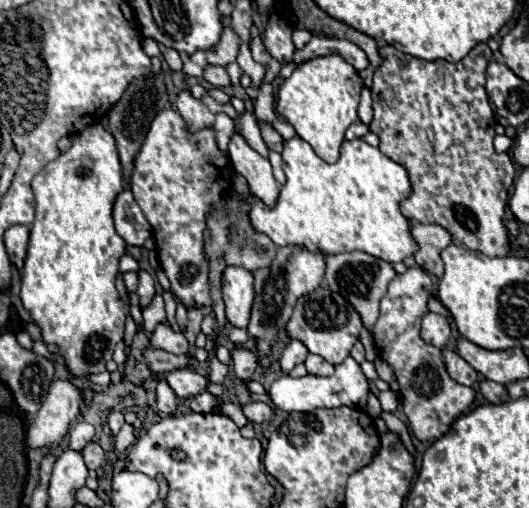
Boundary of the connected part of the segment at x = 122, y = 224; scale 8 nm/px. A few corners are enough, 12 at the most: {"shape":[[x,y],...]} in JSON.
{"shape":[[129,190],[113,206],[117,234],[141,248],[151,226]]}

